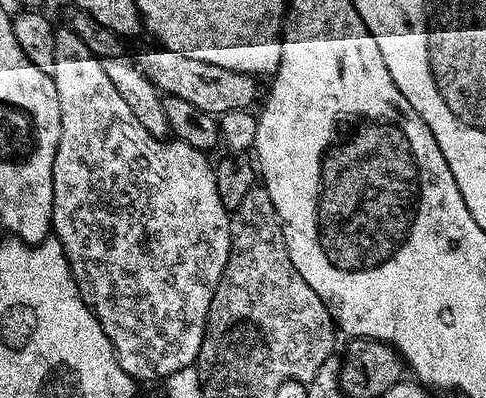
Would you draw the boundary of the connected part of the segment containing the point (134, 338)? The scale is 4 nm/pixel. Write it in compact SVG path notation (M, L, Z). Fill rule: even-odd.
M69 26L59 27L56 31L56 66L53 70L56 90L60 94L60 146L56 150L56 162L52 166L52 232L62 243L62 249L70 263L76 286L82 299L94 311L94 319L108 334L114 347L114 357L118 364L136 382L142 380L165 381L172 374L190 368L197 361L200 346L206 333L208 310L212 306L212 298L218 289L220 278L224 274L224 266L230 253L230 218L231 213L220 202L220 194L216 188L215 165L210 164L211 157L207 153L188 146L188 142L173 138L158 139L144 130L139 119L132 114L131 107L124 102L123 96L106 73L102 61Z

